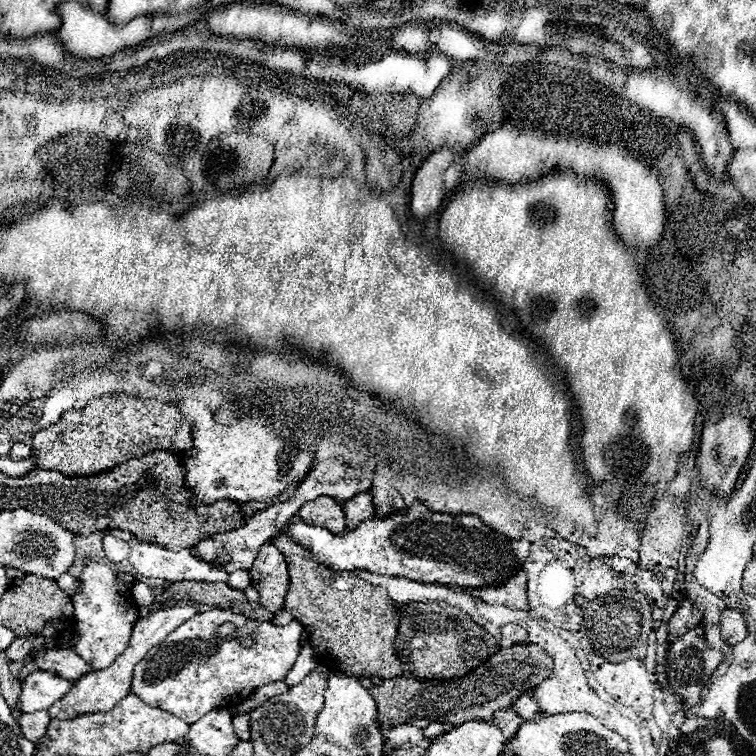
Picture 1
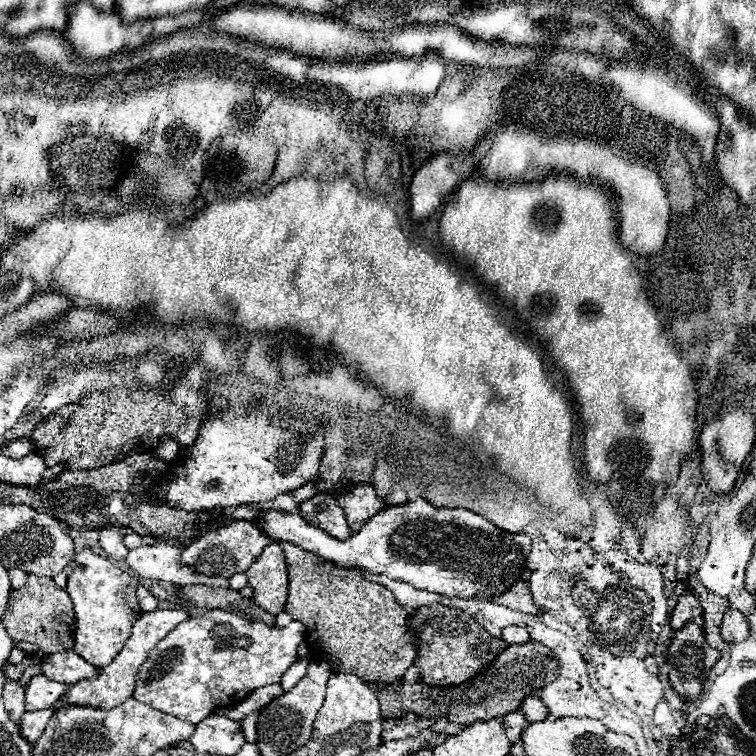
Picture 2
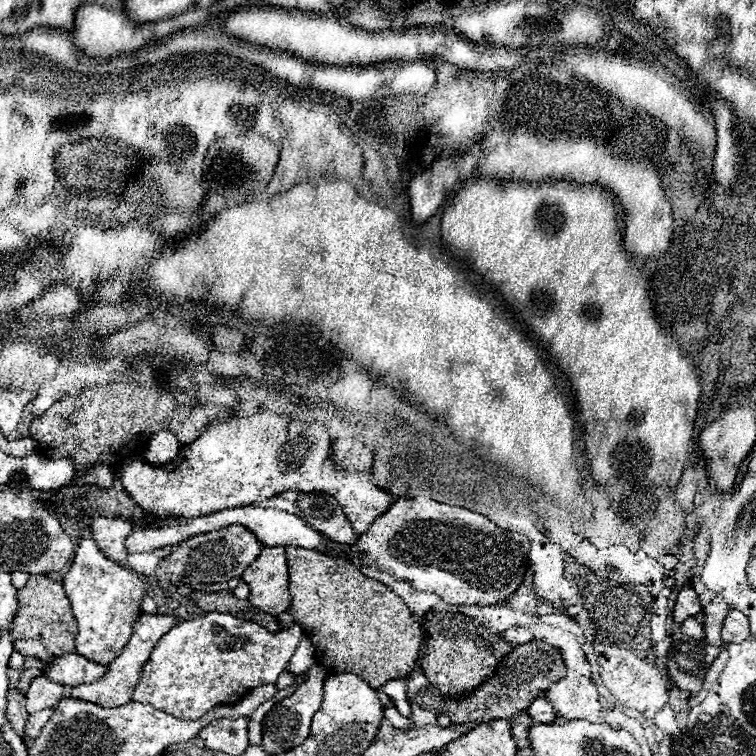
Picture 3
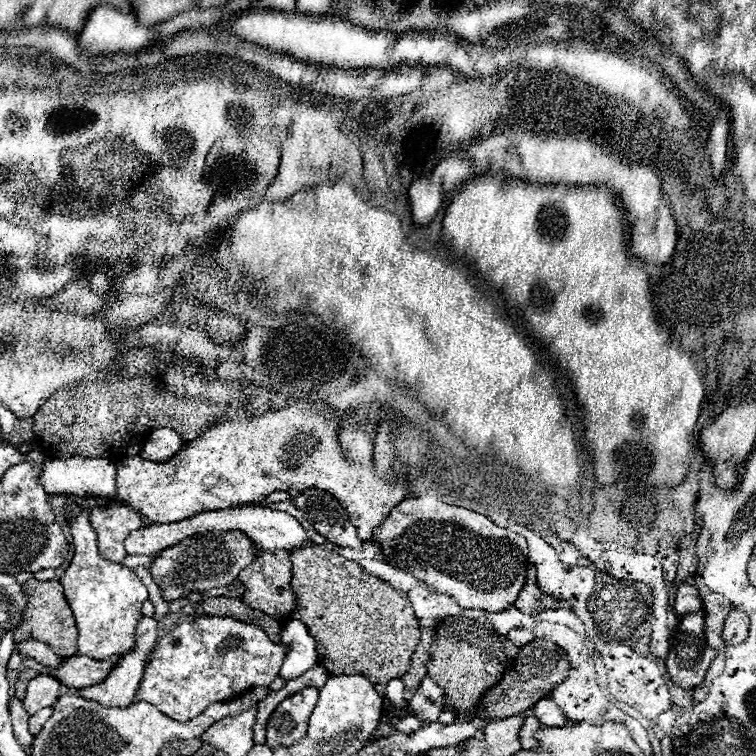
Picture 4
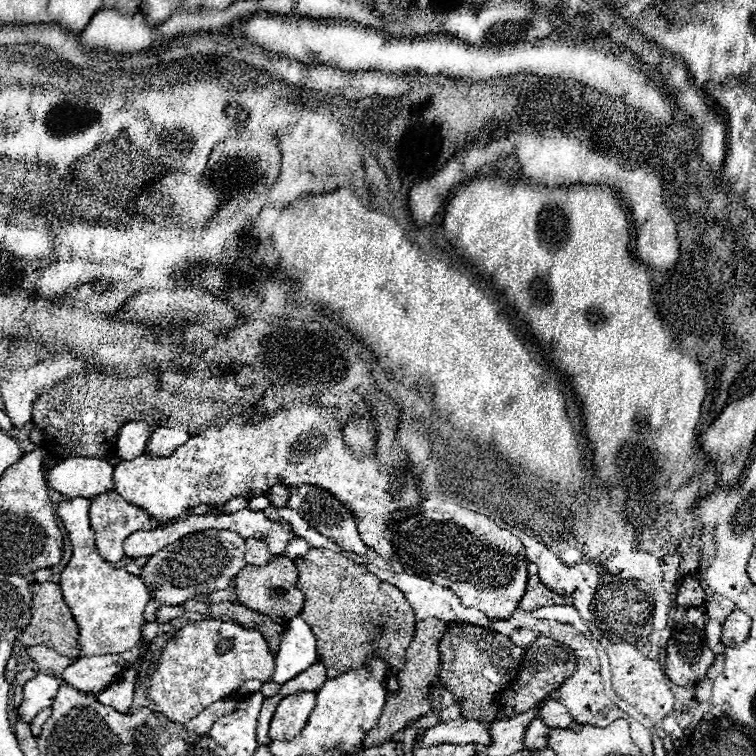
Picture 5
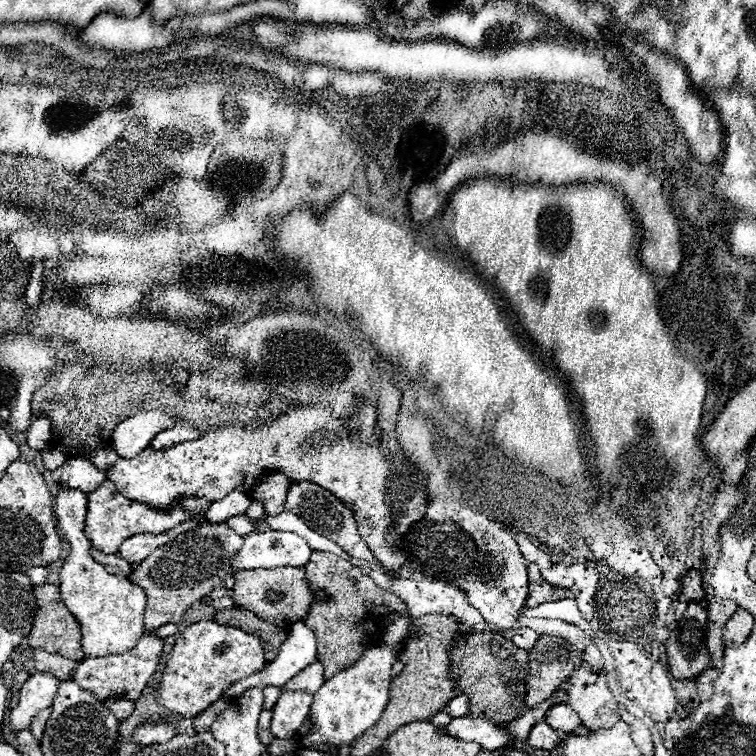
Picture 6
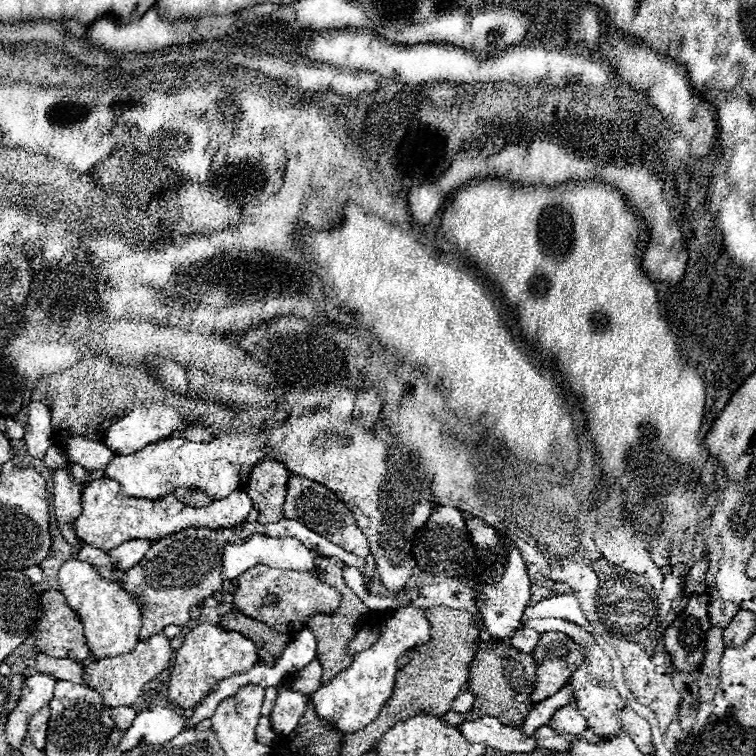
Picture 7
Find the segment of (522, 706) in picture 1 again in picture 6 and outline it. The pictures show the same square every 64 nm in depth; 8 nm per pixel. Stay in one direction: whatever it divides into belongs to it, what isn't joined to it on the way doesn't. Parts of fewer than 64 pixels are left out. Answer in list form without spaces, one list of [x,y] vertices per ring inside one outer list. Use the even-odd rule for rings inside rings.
[[[556,704],[546,714],[546,724],[552,728],[558,728],[558,732],[574,734],[578,728],[582,728],[582,720],[568,704]]]

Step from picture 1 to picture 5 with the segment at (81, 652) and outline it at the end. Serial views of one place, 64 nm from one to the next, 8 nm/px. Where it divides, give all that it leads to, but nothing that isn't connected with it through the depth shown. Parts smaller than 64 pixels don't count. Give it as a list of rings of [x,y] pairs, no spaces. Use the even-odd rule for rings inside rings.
[[[82,496],[68,498],[58,504],[56,514],[62,520],[62,526],[72,544],[72,558],[62,572],[60,588],[64,594],[64,602],[68,604],[78,624],[78,644],[82,656],[106,656],[126,652],[140,642],[140,628],[144,624],[142,612],[150,600],[150,594],[138,576],[128,574],[124,568],[112,568],[96,552],[94,534],[88,520],[88,506],[90,500]]]

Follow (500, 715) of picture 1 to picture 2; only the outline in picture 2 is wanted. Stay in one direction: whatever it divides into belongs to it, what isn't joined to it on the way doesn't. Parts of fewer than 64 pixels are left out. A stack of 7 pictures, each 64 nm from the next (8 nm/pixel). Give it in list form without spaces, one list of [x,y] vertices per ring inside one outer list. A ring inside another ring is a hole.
[[[516,710],[516,712],[512,712],[512,714],[506,714],[506,716],[502,718],[502,724],[504,724],[504,728],[506,728],[506,736],[508,736],[514,744],[522,744],[522,734],[524,734],[524,728],[526,728],[526,724],[528,724],[526,716],[524,716],[520,710]]]

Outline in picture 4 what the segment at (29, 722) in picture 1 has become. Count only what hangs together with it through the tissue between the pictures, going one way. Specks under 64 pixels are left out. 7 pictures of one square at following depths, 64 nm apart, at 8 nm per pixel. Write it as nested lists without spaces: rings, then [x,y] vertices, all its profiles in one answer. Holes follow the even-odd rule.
[[[42,708],[40,712],[36,712],[34,716],[30,716],[30,732],[32,736],[38,736],[38,732],[42,730],[44,722],[52,716],[52,708]]]

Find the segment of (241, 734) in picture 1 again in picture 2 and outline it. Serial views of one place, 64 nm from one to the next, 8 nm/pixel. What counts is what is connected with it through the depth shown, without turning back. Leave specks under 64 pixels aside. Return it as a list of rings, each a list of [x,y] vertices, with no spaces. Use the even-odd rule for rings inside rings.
[[[260,710],[258,712],[252,712],[252,714],[248,714],[246,718],[242,718],[242,730],[244,730],[244,738],[246,738],[246,742],[252,742],[252,744],[256,744],[256,722],[258,722],[258,714],[260,714]]]

